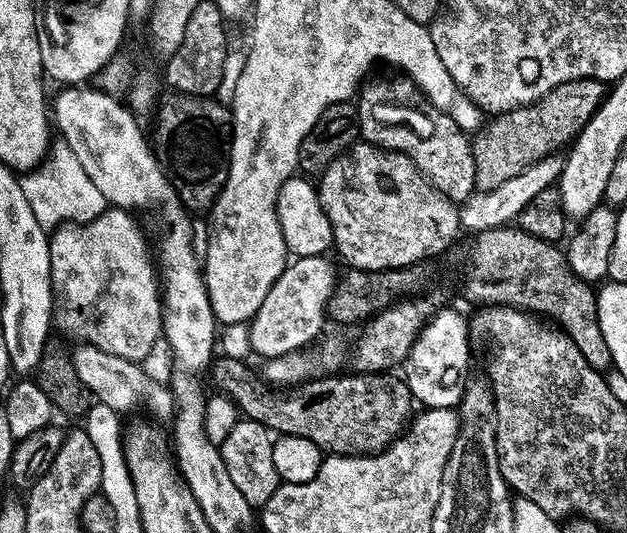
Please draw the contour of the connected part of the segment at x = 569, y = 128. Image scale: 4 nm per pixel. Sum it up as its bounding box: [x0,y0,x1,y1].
[471,78,606,191]

